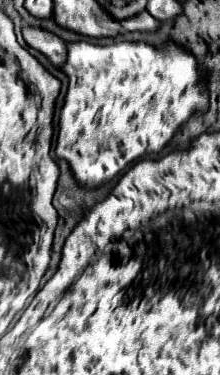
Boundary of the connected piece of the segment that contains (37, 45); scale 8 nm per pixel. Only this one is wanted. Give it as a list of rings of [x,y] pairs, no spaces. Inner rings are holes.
[[[25,26],[23,28],[23,38],[27,42],[27,46],[31,46],[33,50],[39,50],[41,54],[45,54],[53,66],[61,66],[65,62],[65,42],[51,34],[49,30],[43,28],[35,28],[35,26]]]

